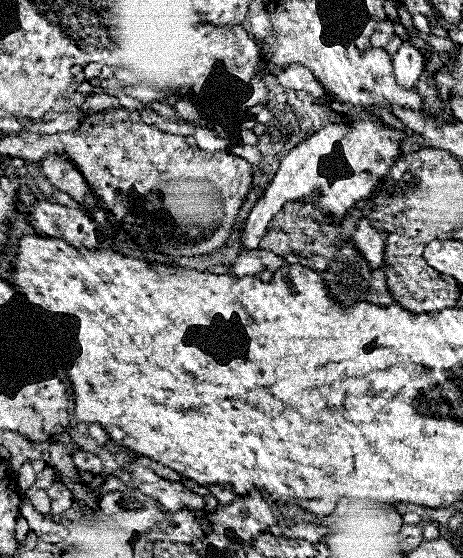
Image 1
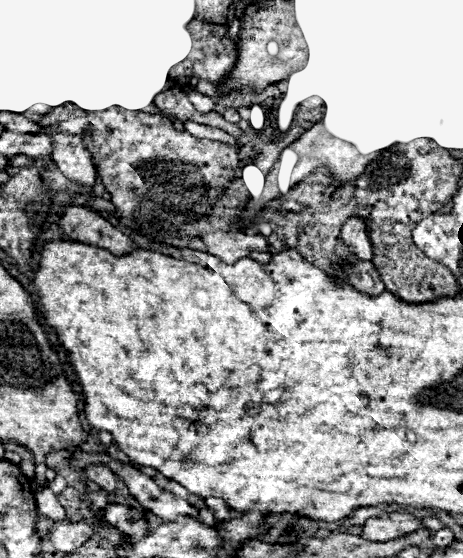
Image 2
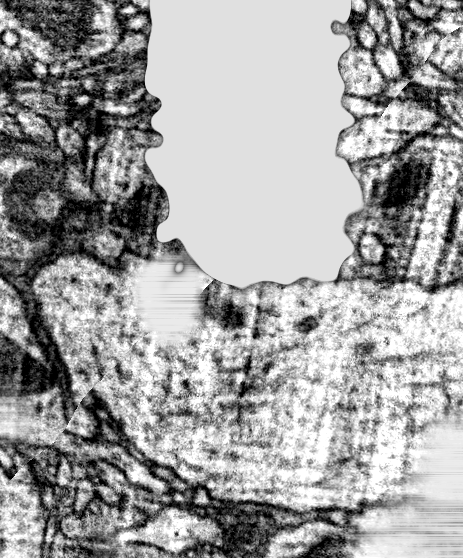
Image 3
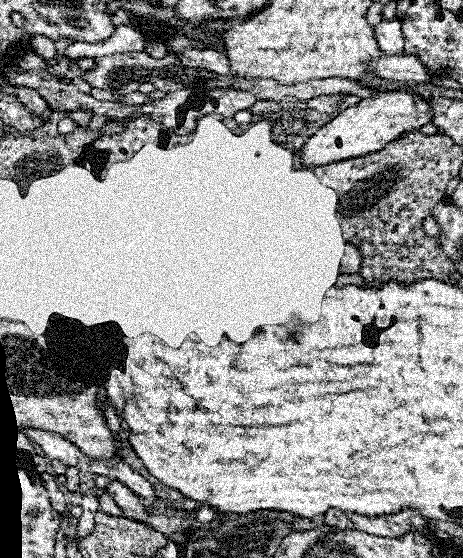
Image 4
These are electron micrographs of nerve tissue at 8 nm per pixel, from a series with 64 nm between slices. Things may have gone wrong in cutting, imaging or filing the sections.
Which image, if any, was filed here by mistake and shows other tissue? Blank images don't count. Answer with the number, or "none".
none

